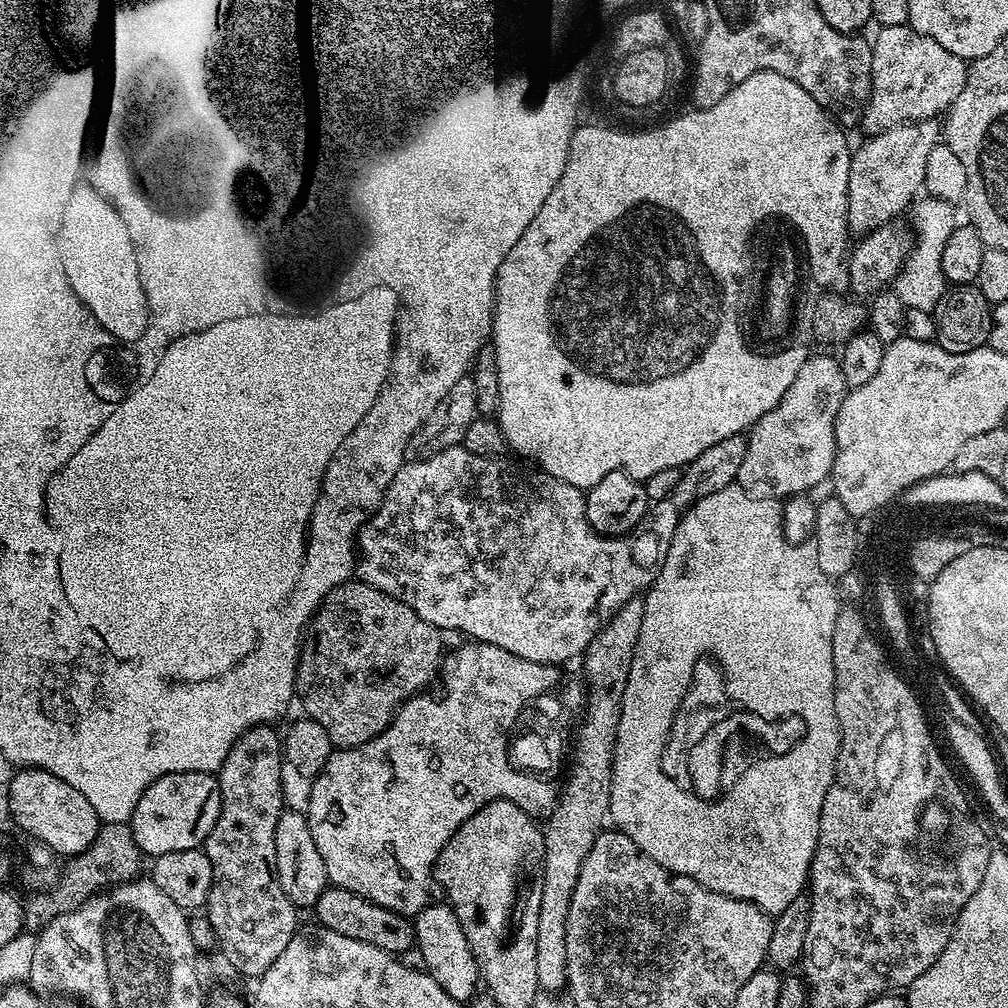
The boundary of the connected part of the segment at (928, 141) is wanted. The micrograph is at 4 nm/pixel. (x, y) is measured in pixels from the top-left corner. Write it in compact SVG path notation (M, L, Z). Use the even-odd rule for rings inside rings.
M915 123L900 124L885 132L875 133L851 157L848 169L848 227L853 233L867 234L874 228L881 228L892 222L892 219L913 203L912 195L921 191L924 183L926 154L930 154L938 132L932 126L917 126Z

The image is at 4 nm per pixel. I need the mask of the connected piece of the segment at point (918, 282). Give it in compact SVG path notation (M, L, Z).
M924 196L911 209L912 220L918 234L918 244L911 247L907 253L900 271L894 281L894 290L898 298L902 298L905 309L924 310L931 313L936 307L938 298L942 298L946 281L944 271L941 270L942 247L946 244L956 225L956 218L952 210L953 205L946 200Z

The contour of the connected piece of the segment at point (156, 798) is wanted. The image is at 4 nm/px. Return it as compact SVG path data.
M165 772L141 794L132 811L130 827L145 857L174 850L200 848L214 830L220 813L220 782L211 772Z

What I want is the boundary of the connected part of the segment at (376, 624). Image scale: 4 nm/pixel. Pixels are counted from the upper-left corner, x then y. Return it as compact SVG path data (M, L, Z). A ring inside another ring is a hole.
M353 578L347 584L339 584L334 590L330 590L325 594L319 606L312 614L312 619L308 621L304 632L303 641L300 645L300 658L296 662L296 686L295 695L300 696L300 704L305 708L307 719L318 722L318 726L322 726L322 730L326 730L326 734L330 734L330 742L337 749L356 748L359 744L365 744L367 740L373 740L376 735L388 727L392 717L396 714L396 709L400 707L404 701L410 697L423 693L424 688L432 679L437 679L438 673L442 668L442 651L440 652L440 636L441 629L436 628L430 622L426 622L414 610L410 610L410 606L406 606L401 600L394 599L390 594L386 594L382 590L378 590L374 586L361 582L359 579Z

